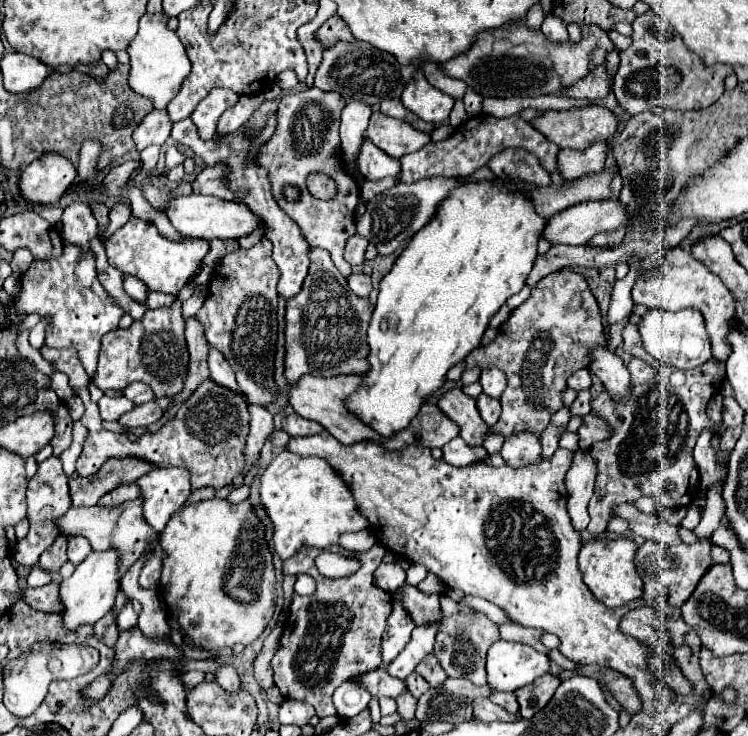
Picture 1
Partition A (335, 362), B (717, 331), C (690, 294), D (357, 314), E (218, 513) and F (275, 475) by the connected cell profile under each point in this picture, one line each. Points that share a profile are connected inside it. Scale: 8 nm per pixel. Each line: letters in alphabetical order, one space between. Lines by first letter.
A D
B C
E
F

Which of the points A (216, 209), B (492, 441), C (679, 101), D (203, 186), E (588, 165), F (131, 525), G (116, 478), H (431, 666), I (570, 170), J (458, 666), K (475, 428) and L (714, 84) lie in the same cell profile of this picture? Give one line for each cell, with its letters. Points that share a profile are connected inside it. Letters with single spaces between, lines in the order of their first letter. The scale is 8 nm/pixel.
A
B
C L
D
E I
F
G
H
J
K

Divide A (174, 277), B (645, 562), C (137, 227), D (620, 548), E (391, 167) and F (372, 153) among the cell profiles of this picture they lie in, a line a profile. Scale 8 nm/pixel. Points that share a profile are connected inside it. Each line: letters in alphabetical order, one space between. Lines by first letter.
A C
B
D
E F

